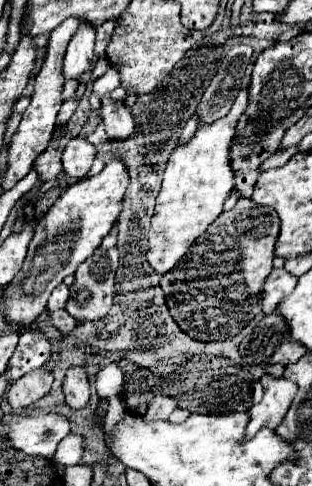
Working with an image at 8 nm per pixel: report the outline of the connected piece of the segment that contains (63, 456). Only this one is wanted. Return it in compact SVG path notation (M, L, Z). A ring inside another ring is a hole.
M68 434L60 444L54 454L54 460L64 464L64 466L76 466L80 464L84 454L84 438L80 434Z

